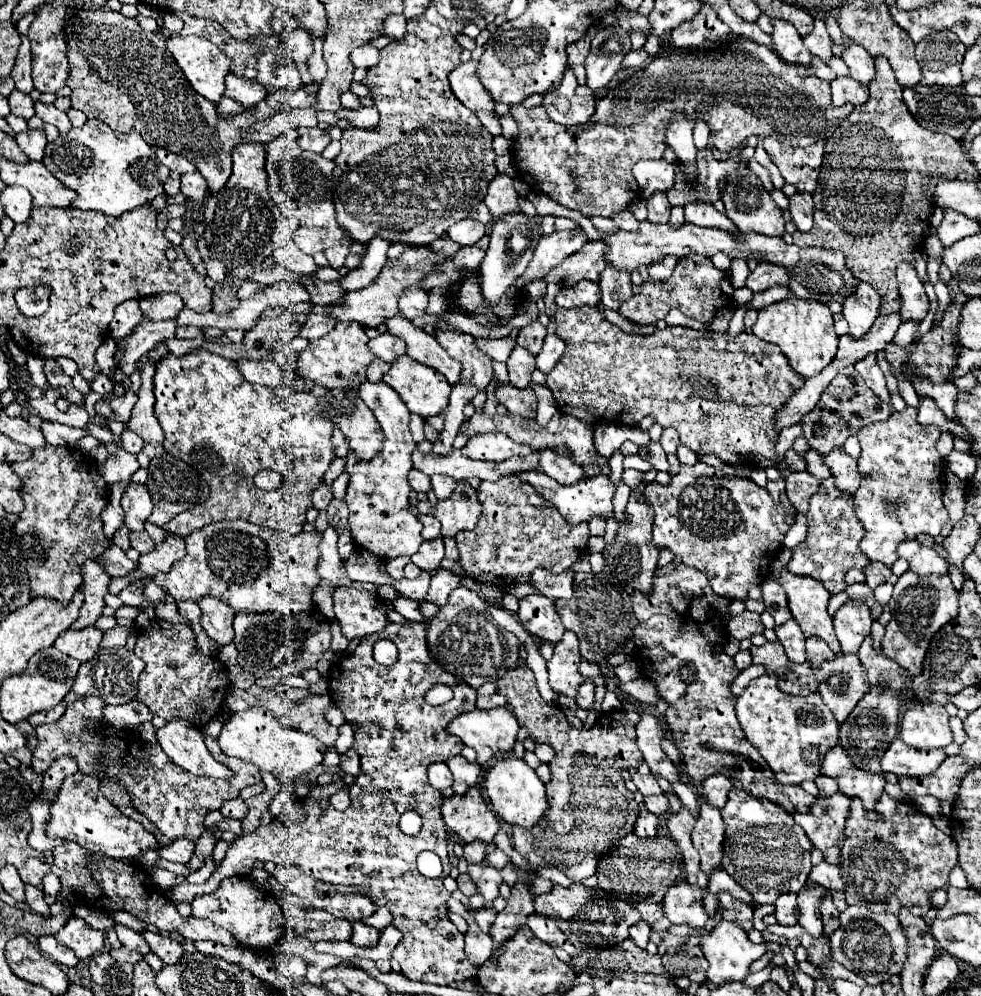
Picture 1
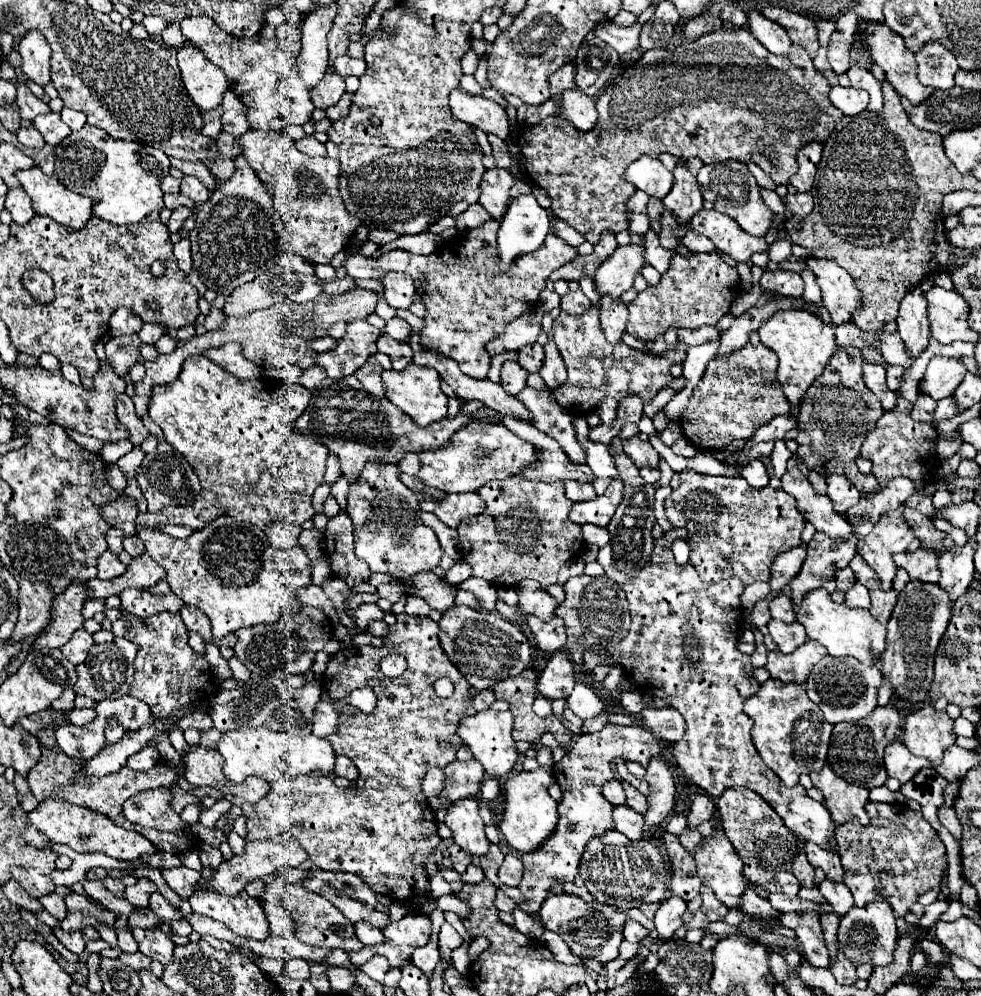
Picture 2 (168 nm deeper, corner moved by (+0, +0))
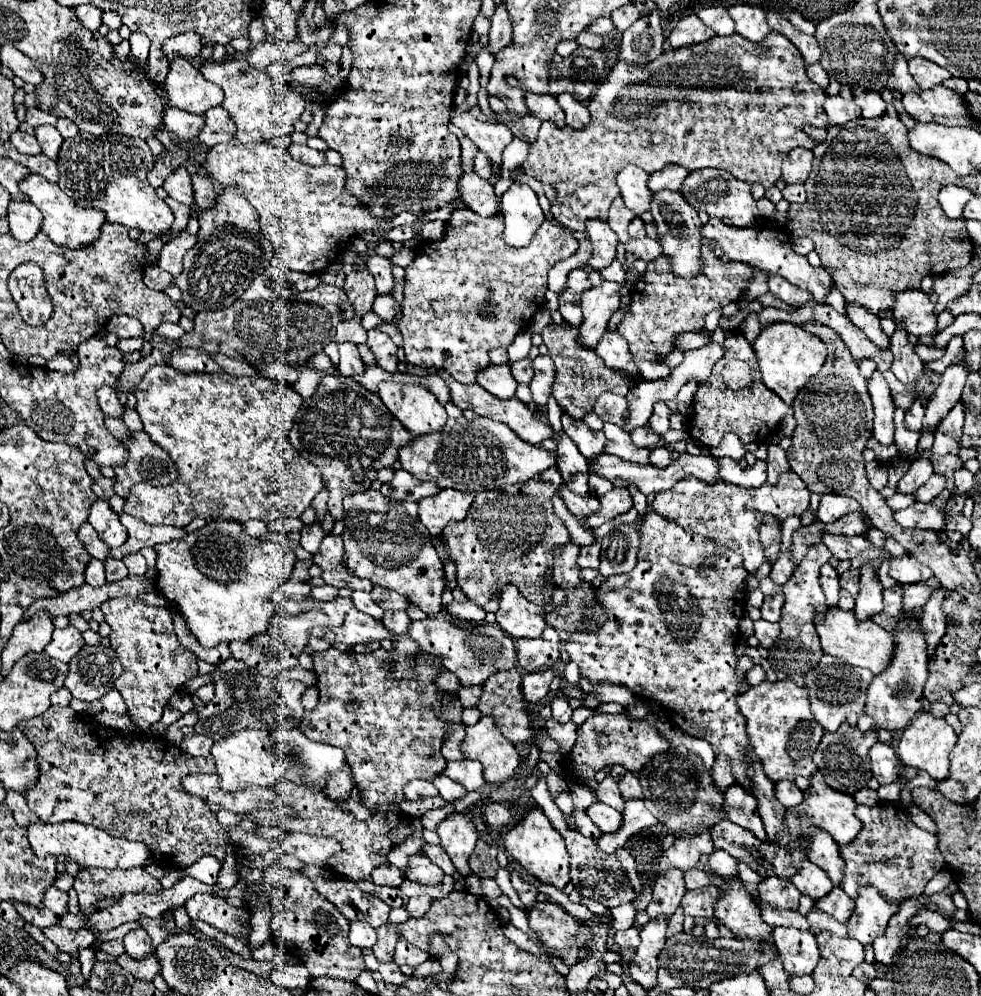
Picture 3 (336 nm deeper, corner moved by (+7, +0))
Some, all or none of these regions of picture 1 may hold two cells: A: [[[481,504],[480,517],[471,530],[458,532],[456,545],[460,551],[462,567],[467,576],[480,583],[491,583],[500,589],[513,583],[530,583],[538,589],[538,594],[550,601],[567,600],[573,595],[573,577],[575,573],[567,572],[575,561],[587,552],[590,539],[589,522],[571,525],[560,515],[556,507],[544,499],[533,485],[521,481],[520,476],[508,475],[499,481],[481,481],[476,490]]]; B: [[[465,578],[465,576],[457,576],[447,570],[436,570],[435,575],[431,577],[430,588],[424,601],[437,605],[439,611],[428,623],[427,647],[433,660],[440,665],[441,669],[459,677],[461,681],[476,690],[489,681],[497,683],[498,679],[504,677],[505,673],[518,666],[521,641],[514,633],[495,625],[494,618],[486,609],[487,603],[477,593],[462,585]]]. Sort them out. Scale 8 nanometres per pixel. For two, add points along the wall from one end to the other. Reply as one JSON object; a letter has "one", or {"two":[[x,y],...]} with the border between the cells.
{"A":{"two":[[566,571],[553,573],[546,568],[538,567],[529,575],[529,582]]},"B":{"two":[[462,585],[457,586],[448,595],[446,602],[439,608]]}}

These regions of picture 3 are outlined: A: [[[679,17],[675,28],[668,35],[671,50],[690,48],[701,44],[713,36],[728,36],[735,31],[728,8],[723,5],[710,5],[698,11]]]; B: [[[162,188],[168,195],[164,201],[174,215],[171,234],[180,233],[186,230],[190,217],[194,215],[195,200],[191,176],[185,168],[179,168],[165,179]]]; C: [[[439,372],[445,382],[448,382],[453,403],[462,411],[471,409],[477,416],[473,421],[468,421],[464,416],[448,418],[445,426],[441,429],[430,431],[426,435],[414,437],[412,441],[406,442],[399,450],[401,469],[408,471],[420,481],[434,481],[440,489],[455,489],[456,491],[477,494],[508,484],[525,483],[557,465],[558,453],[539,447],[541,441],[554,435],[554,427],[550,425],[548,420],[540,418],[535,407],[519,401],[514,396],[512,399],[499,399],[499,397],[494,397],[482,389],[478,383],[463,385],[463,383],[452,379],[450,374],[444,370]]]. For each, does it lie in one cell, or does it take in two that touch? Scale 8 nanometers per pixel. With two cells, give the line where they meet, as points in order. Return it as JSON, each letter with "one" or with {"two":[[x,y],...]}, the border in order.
{"A":{"two":[[697,14],[698,18],[716,35]]},"B":{"two":[[167,196],[180,202],[193,208]]},"C":{"two":[[477,416],[498,420],[506,424],[522,440],[538,446]]}}

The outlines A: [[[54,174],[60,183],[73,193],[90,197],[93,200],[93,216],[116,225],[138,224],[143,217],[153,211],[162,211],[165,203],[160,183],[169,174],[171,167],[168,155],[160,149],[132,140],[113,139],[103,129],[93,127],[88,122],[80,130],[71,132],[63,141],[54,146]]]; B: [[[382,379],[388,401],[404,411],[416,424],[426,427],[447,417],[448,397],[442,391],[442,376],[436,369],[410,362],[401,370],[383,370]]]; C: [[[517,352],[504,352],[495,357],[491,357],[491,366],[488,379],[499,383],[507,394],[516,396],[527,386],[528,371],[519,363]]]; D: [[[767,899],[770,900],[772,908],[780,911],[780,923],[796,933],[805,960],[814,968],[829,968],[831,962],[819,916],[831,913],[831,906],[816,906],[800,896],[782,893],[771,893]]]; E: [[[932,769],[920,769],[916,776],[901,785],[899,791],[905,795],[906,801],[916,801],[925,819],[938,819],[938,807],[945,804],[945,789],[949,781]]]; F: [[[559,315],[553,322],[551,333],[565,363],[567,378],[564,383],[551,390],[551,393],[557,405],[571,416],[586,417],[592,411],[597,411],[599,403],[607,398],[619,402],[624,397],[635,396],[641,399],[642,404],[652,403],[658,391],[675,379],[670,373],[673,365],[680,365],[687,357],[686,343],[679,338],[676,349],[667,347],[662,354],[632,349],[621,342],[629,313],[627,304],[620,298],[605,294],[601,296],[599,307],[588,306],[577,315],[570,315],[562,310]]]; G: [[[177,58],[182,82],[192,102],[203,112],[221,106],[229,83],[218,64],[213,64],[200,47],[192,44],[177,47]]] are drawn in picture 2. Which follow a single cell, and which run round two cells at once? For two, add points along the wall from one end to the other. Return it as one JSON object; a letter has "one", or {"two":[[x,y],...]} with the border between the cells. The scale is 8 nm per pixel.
{"A":"one","B":"one","C":{"two":[[515,359],[508,359],[501,365],[499,384]]},"D":{"two":[[781,914],[787,911],[811,910],[819,915]]},"E":"one","F":{"two":[[599,307],[599,321],[603,335],[610,342],[620,342]]},"G":"one"}

